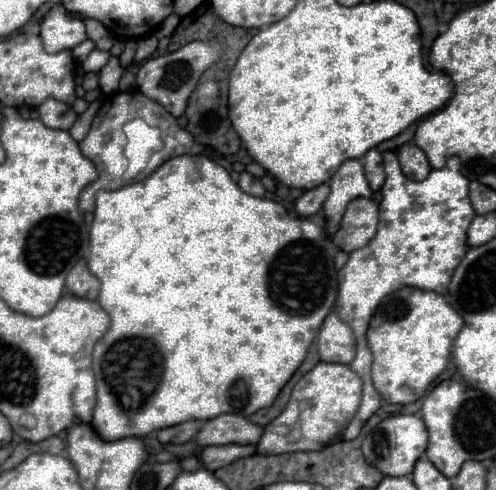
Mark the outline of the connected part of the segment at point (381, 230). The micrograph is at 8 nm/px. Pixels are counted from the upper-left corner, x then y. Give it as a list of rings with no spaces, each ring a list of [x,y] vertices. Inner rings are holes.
[[[384,152],[384,170],[386,182],[380,188],[380,218],[378,232],[374,240],[354,250],[348,256],[348,262],[338,272],[338,298],[334,304],[334,312],[344,320],[356,334],[356,358],[350,368],[364,380],[362,404],[342,434],[342,440],[354,440],[366,420],[380,408],[380,394],[372,386],[370,366],[372,352],[366,346],[366,330],[368,322],[374,316],[378,304],[384,296],[400,290],[400,288],[420,288],[432,290],[438,294],[448,292],[448,280],[456,270],[456,264],[468,252],[466,232],[476,216],[470,196],[468,196],[468,178],[460,172],[460,158],[452,156],[446,160],[444,168],[430,170],[428,178],[416,182],[408,180],[398,164],[394,152]]]

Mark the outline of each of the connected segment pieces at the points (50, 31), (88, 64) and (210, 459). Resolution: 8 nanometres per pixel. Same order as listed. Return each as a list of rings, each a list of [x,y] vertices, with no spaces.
[[[56,4],[48,10],[48,14],[40,24],[40,38],[42,38],[44,50],[54,54],[62,50],[72,50],[88,36],[86,36],[84,20],[72,18],[62,4]]]
[[[92,50],[90,56],[82,62],[84,72],[100,72],[100,68],[108,62],[108,52],[102,50]]]
[[[226,444],[226,446],[212,446],[212,448],[204,448],[202,450],[202,462],[208,470],[218,470],[222,466],[228,466],[232,464],[234,460],[238,458],[246,458],[246,456],[252,456],[256,452],[256,446],[248,444],[248,446],[242,446],[242,444]]]

